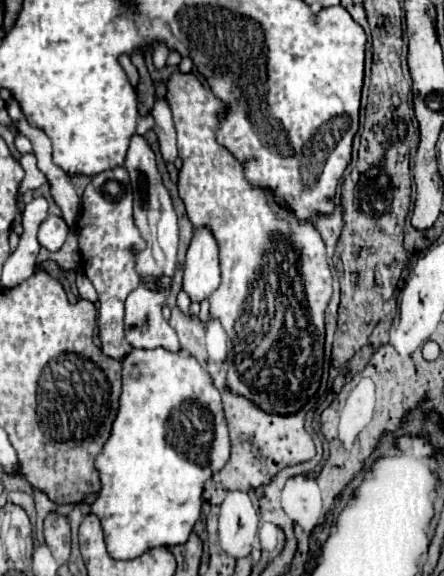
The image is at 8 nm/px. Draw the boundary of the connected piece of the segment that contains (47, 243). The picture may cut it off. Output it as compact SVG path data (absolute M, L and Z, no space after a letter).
M48 215L48 219L40 225L38 243L48 251L58 251L64 245L66 235L68 235L68 225L64 223L64 219Z

